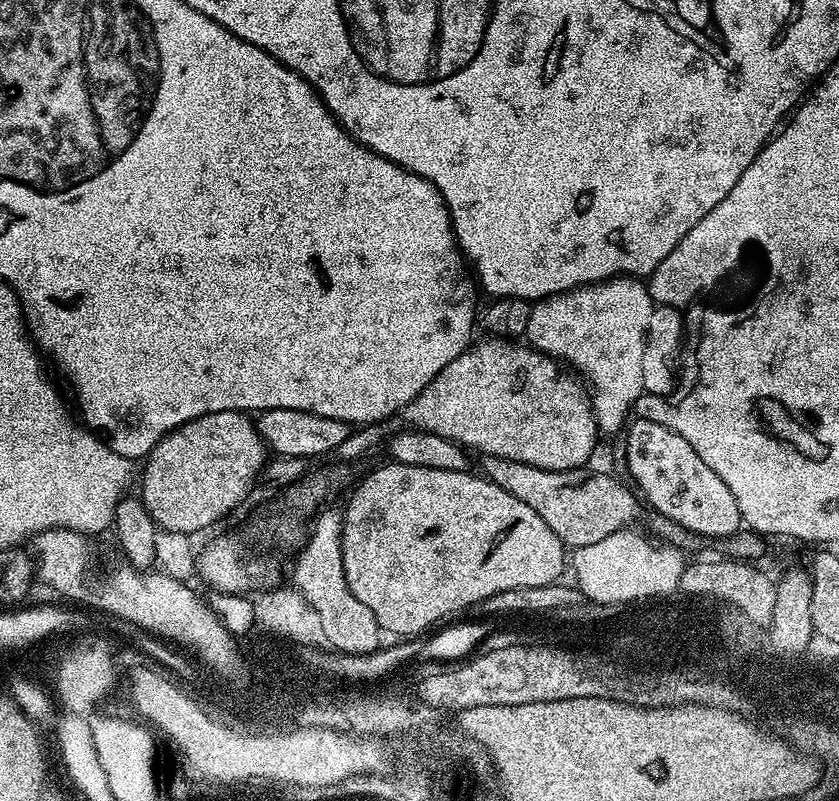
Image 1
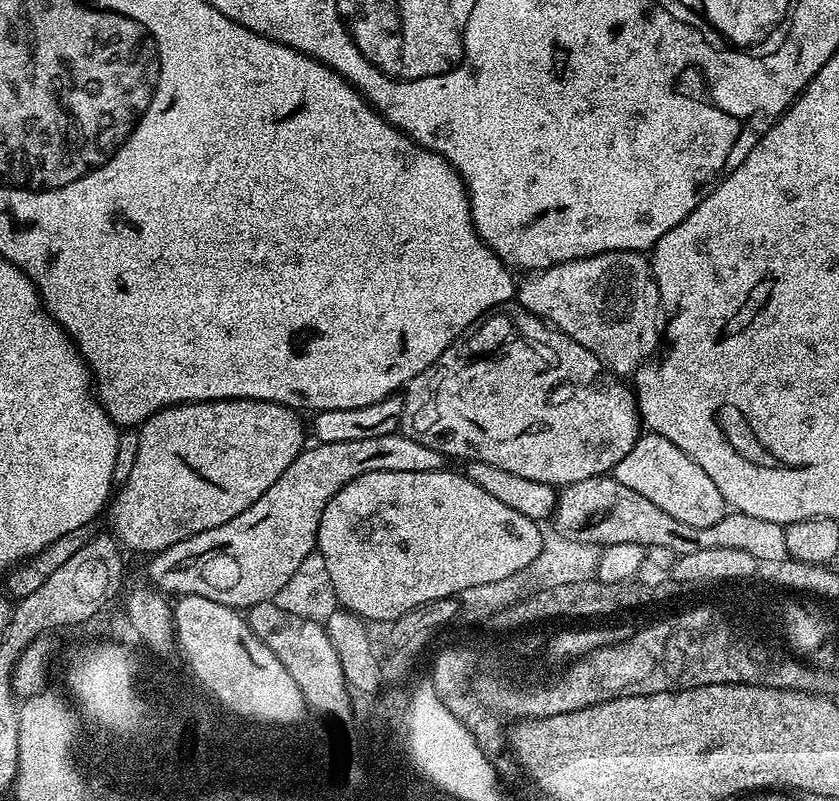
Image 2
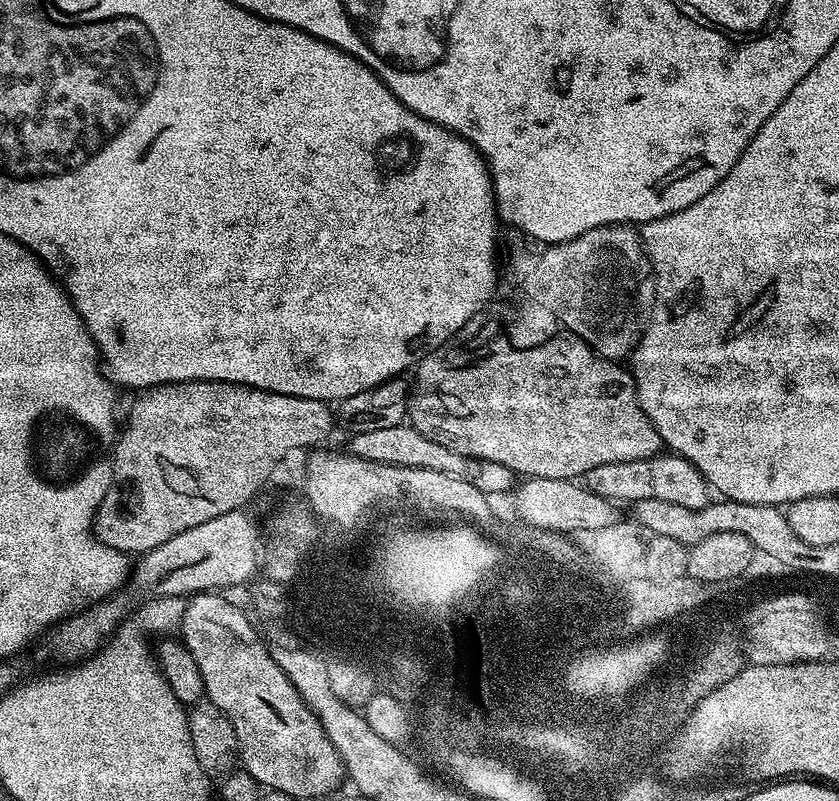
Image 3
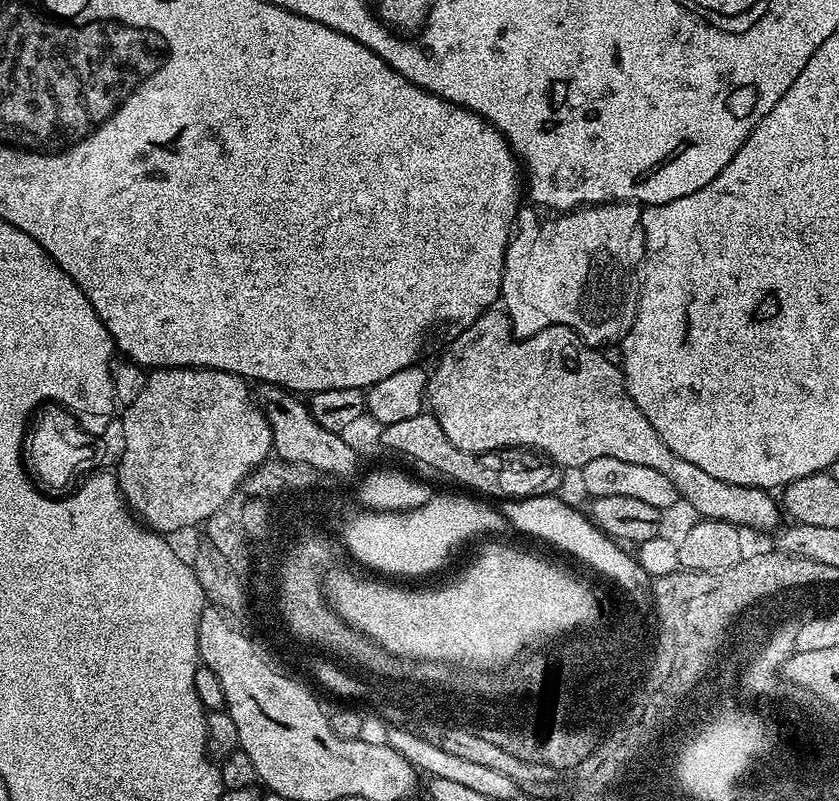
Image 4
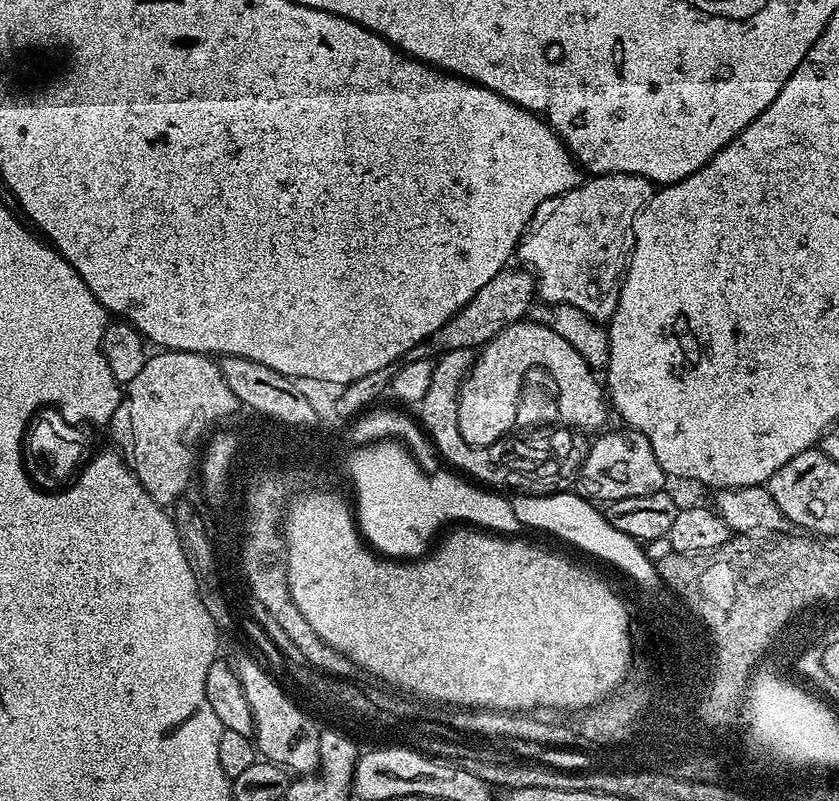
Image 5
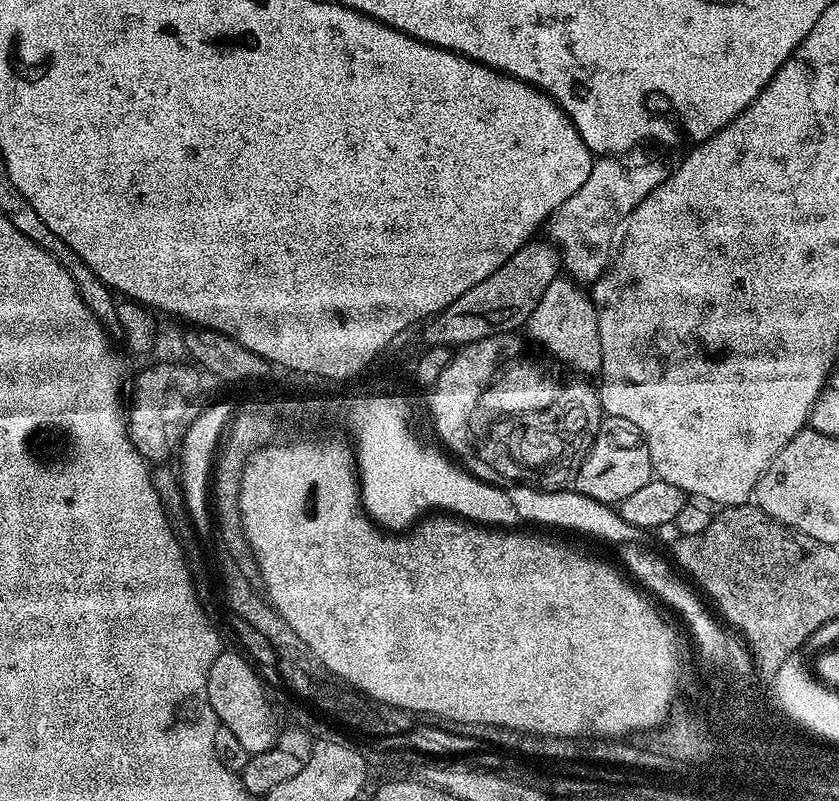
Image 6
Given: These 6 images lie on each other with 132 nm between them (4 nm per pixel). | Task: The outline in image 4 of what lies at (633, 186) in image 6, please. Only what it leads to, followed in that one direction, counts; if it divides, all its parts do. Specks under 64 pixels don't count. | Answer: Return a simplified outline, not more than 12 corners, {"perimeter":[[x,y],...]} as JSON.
{"perimeter":[[641,205],[517,211],[503,291],[587,344],[634,326]]}

